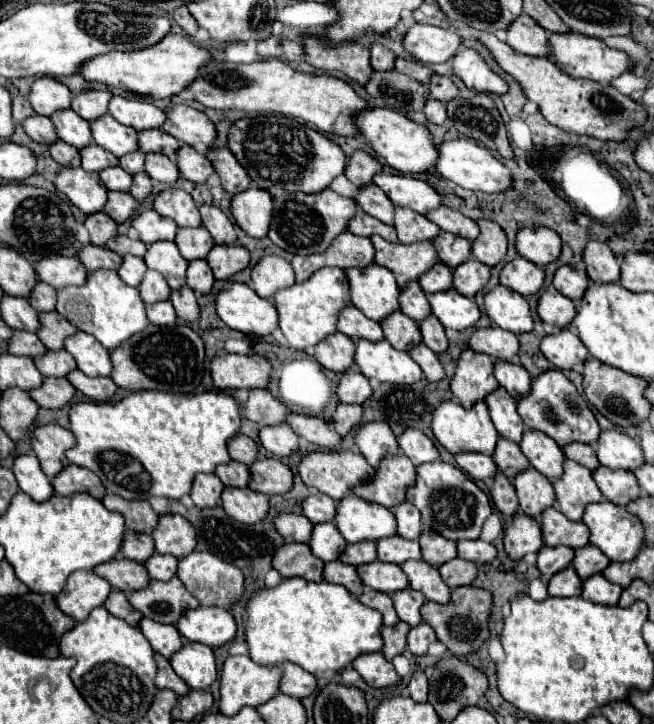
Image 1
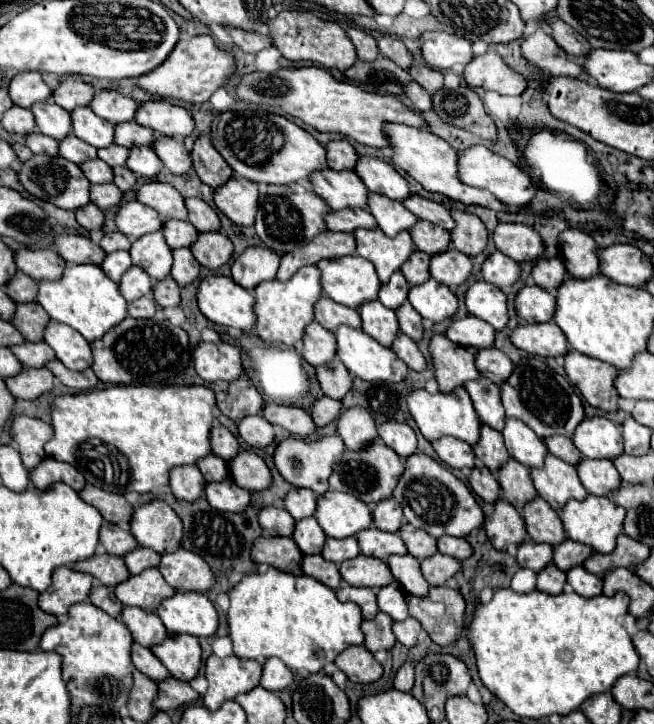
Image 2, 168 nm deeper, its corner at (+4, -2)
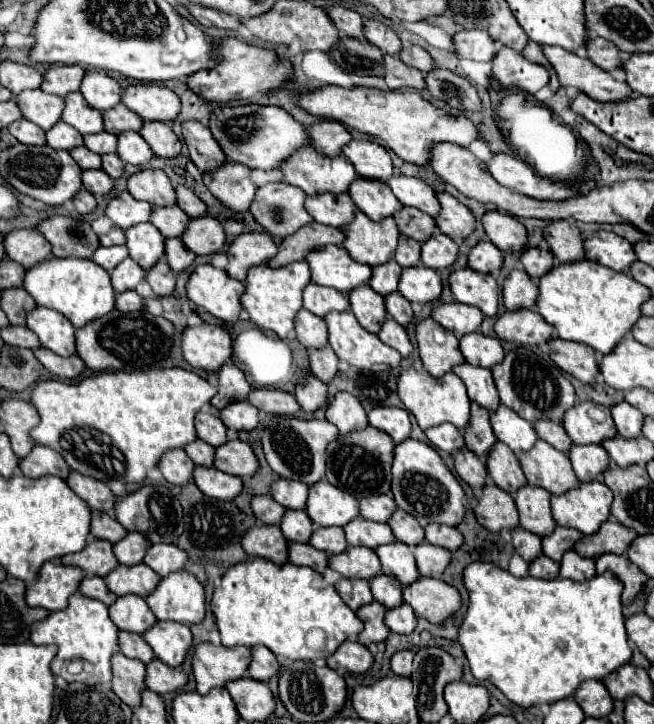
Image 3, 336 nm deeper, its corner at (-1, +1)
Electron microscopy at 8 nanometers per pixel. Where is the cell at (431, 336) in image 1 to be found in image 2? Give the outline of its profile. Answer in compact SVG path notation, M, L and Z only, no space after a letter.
M406 301L400 309L396 309L396 317L400 323L400 331L408 335L414 341L420 341L424 337L424 327L422 327L422 317L418 311Z

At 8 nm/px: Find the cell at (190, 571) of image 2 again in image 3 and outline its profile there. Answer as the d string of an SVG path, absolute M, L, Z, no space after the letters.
M153 544L145 554L143 562L163 578L169 572L183 568L183 564L187 562L187 552L173 544Z

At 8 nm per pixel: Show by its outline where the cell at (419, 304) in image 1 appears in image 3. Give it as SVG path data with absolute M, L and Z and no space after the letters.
M389 260L389 262L373 268L373 276L369 278L369 286L375 292L379 292L381 296L387 296L389 292L397 290L399 276L401 276L401 266L395 260Z

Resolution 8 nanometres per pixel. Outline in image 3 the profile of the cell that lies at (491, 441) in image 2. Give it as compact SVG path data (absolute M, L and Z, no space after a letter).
M471 402L471 418L463 430L463 438L465 446L479 458L485 458L495 444L495 436L489 424L489 412L475 402Z

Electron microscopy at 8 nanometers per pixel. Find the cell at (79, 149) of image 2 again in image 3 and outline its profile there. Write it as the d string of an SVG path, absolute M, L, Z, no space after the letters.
M61 120L53 128L49 128L45 132L45 136L47 136L47 144L51 148L59 148L59 150L71 150L71 148L83 144L83 136L73 126L69 126Z

